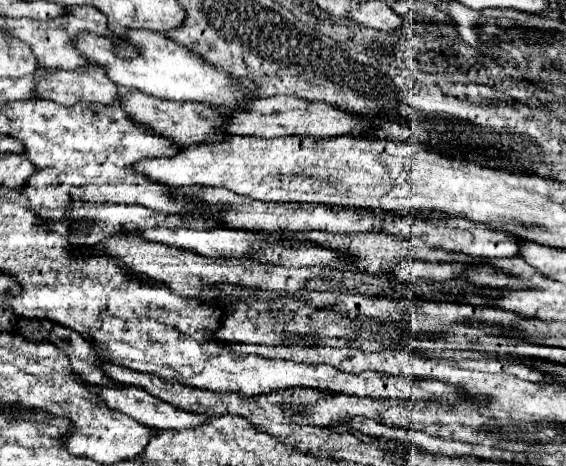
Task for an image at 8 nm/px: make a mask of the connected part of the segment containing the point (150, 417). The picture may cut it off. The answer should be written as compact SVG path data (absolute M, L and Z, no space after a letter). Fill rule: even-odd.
M92 386L92 390L106 400L114 410L124 412L126 416L138 420L140 424L158 428L158 430L186 430L202 426L208 416L184 412L180 408L162 402L160 398L148 394L144 388L136 386L120 386L120 388L100 388Z

